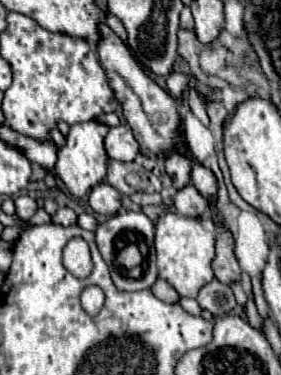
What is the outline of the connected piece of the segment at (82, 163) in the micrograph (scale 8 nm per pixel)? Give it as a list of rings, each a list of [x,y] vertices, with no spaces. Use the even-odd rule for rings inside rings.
[[[86,121],[86,123],[76,123],[70,127],[70,133],[66,137],[66,145],[58,149],[58,161],[56,167],[52,169],[54,175],[58,175],[68,191],[74,197],[82,197],[88,193],[88,189],[96,187],[106,179],[106,161],[108,155],[104,151],[104,137],[108,133],[108,127],[96,121]]]

